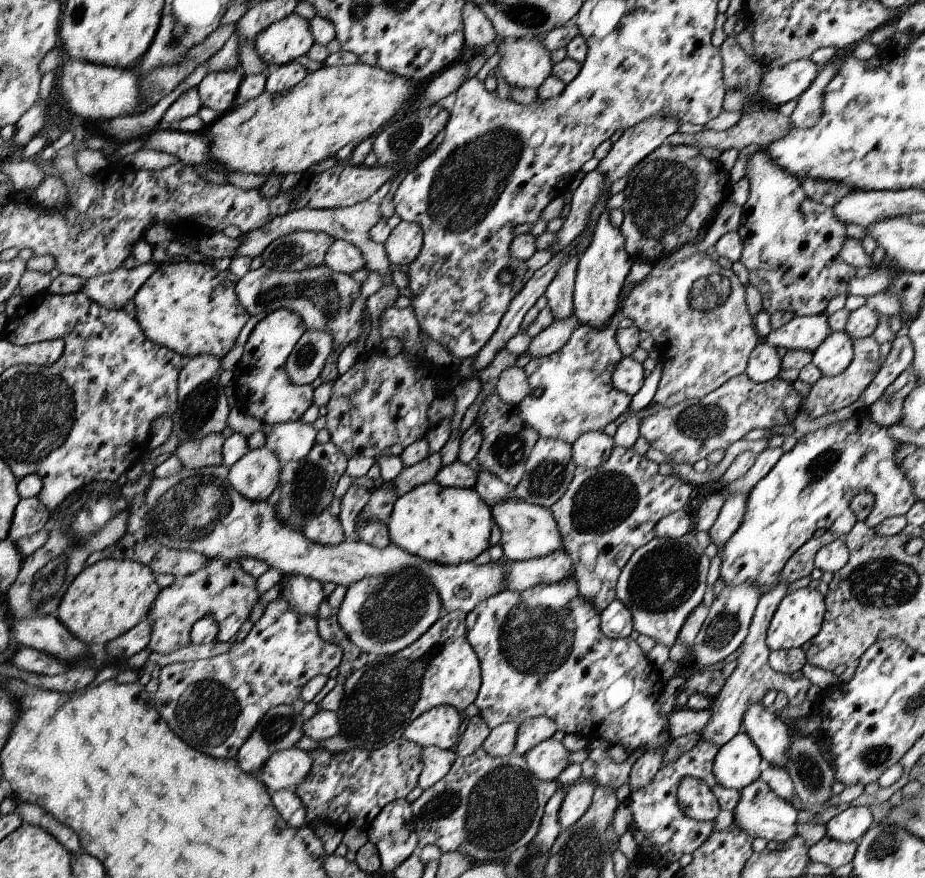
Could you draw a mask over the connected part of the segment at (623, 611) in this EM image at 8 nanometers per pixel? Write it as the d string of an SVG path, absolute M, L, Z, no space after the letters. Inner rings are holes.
M614 600L600 613L600 628L610 639L630 637L634 630L630 610L620 600Z

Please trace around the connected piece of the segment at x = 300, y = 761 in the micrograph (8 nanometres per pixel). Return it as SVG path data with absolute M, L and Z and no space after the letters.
M293 747L272 754L272 758L268 758L257 777L270 793L284 789L294 790L300 782L306 780L311 768L310 754Z

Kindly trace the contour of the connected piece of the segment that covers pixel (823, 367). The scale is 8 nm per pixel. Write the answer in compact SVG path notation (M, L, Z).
M833 331L812 356L812 363L824 377L838 376L854 359L853 341L845 331Z

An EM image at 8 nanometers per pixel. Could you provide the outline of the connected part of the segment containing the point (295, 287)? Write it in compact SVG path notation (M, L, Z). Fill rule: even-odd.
M326 264L320 266L312 266L312 268L306 268L302 272L286 271L278 272L278 270L268 270L262 266L256 270L249 270L242 278L239 278L239 283L236 286L236 298L239 298L240 304L244 307L244 310L248 311L248 314L258 315L260 313L272 313L280 308L288 308L292 312L298 312L300 318L304 318L304 324L308 326L307 330L328 330L334 338L334 346L332 346L332 352L322 368L322 372L319 375L324 382L335 382L339 378L337 370L337 361L341 352L348 346L360 340L362 332L364 332L364 326L362 326L362 320L364 320L364 314L366 314L367 301L362 298L362 286L352 278L352 276L330 270Z

